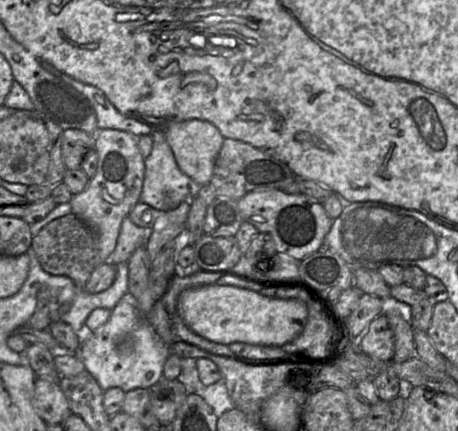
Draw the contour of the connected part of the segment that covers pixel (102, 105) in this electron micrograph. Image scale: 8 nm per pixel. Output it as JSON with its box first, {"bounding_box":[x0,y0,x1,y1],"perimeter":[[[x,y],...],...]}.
{"bounding_box":[60,72,154,138],"perimeter":[[[62,72],[61,74],[62,79],[60,78],[60,80],[73,87],[89,102],[97,118],[98,131],[116,129],[127,132],[137,138],[152,133],[154,129],[152,126],[144,121],[121,114],[98,88],[77,81]]]}

